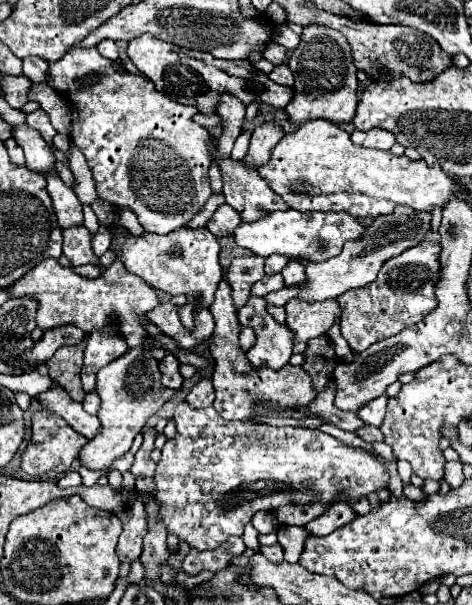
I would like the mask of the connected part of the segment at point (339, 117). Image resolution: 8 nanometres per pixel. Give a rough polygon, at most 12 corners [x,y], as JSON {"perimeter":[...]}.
{"perimeter":[[305,27],[289,57],[295,125],[349,123],[357,67],[341,31]]}

